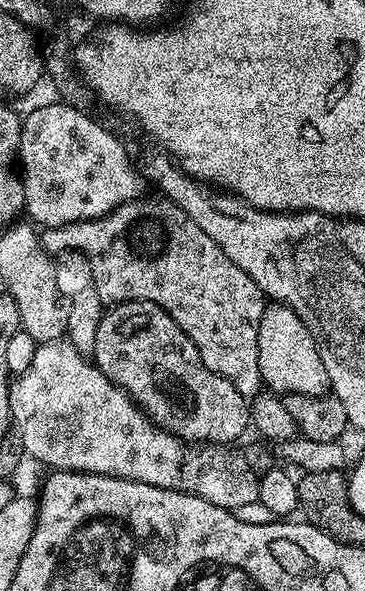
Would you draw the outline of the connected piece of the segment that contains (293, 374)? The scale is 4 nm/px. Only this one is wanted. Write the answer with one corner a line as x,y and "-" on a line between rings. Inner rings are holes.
271,302
260,317
260,373
262,382
271,392
282,395
325,395
330,391
328,372
320,361
320,349
304,321
283,303

